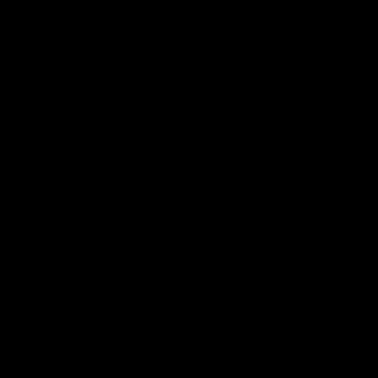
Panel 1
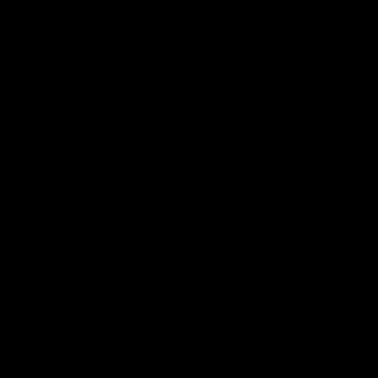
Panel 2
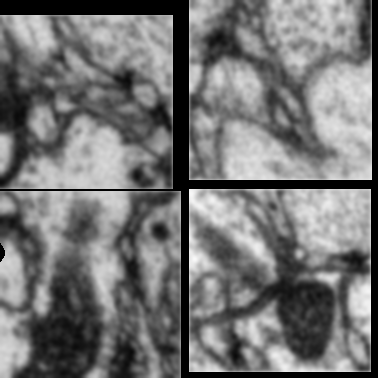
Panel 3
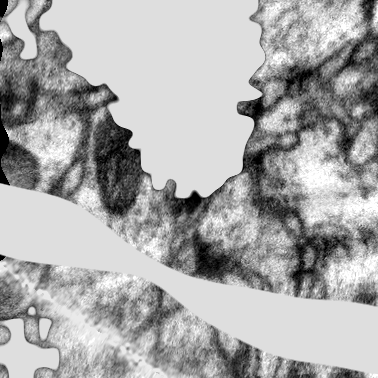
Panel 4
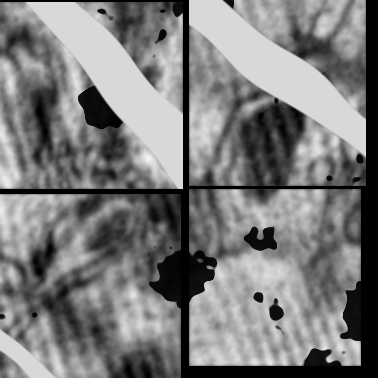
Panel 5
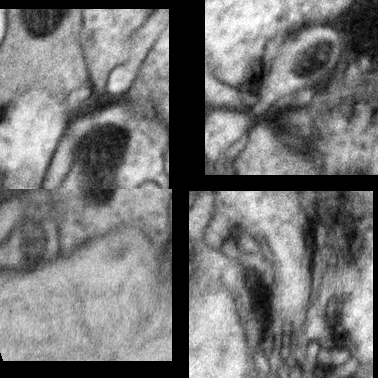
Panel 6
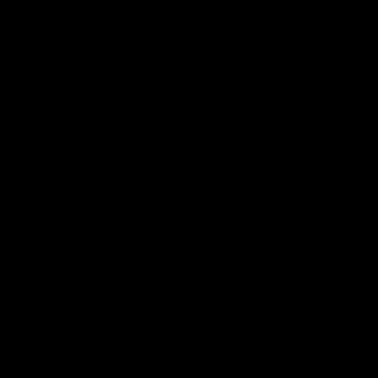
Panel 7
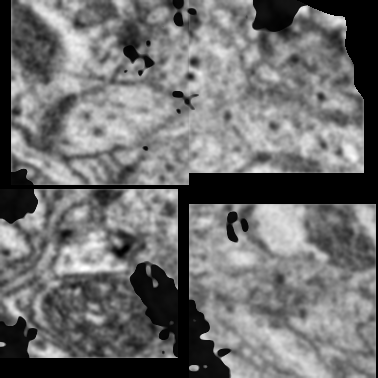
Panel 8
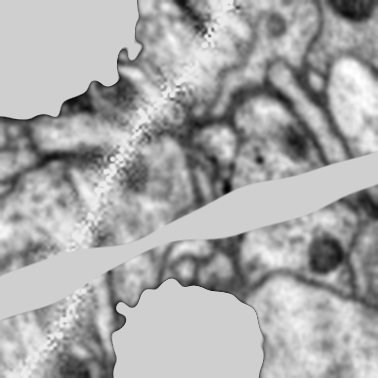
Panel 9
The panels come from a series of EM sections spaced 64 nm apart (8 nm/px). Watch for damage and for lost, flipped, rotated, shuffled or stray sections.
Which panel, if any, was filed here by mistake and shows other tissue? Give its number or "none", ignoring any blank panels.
8

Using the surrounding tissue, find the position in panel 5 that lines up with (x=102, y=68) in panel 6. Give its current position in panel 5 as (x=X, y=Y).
(x=308, y=13)

